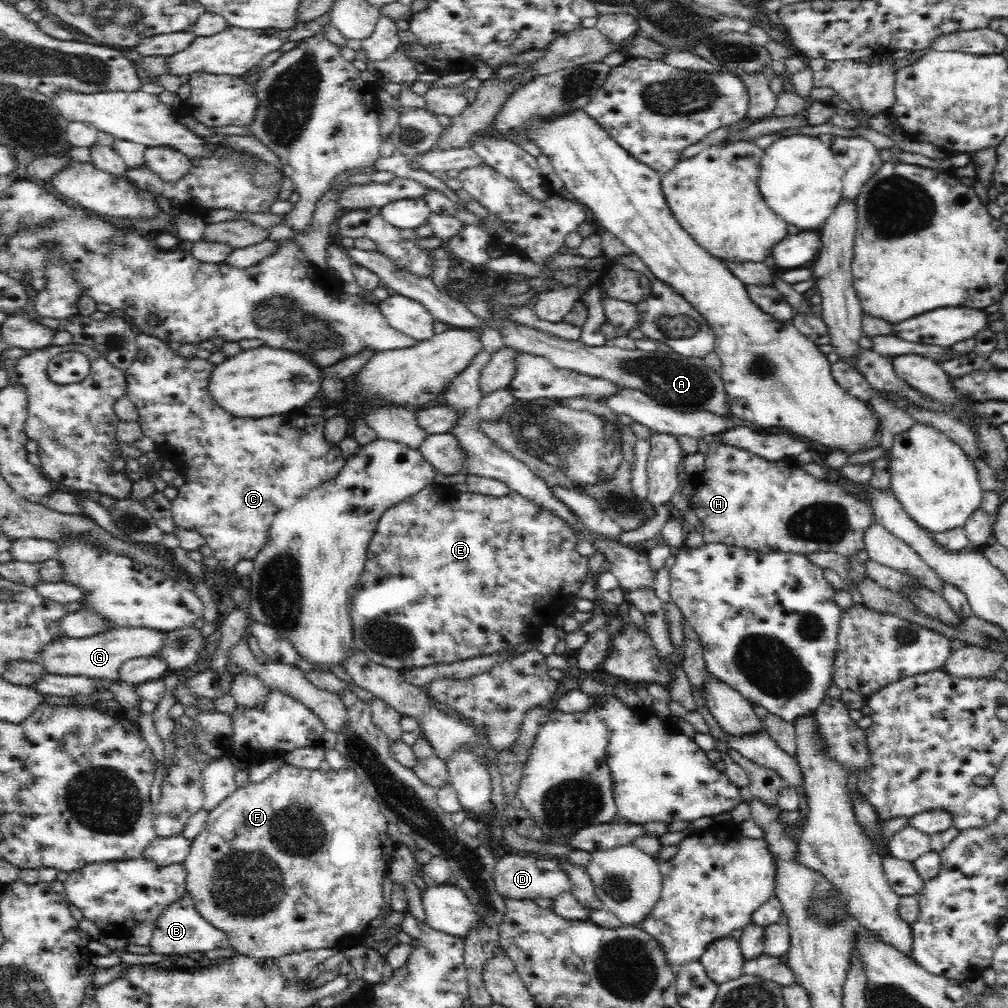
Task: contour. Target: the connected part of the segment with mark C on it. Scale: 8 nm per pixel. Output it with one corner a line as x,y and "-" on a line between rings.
143,333
137,335
136,344
136,358
125,370
125,392
138,411
137,421
143,435
152,438
165,462
184,479
176,498
171,500
174,524
177,528
199,532
212,549
212,556
220,561
222,570
236,576
234,566
240,560
253,560
266,544
274,514
290,508
300,496
308,496
322,482
332,480
345,468
346,460
336,444
329,446
325,441
326,420
319,413
299,410
272,418
232,416
210,396
208,383
214,363
196,356
192,359
178,356
163,340

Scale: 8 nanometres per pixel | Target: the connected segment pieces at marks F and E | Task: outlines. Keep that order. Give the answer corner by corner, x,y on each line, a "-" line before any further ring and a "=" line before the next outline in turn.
284,765
280,767
276,772
273,772
264,782
248,783
245,788
237,788
237,790
228,796
223,802
220,802
214,810
209,811
207,816
206,826
202,829
202,832
191,841
191,847
188,856
183,862
184,868
186,869
186,890
187,893
192,897
192,903
198,910
198,913
204,917
204,920
208,921
217,930
224,932
228,938
229,947
233,947
239,954
244,956
250,956
257,959
263,959
267,963
273,959
279,959
280,957
286,956
287,954
294,954
294,952
302,952
302,950
318,950
318,948
336,948
338,951
349,949
354,947
356,944
363,942
364,938
368,934
369,924
382,912
382,908
385,906
384,897
382,897
382,882
384,876
389,872
389,866
392,864
394,850
396,850
396,839
393,837
391,832
387,830
386,817
381,813
377,803
367,794
365,788
357,779
356,773
352,769
342,769
338,771
320,771
306,770
305,768
296,768
292,765
=
430,483
420,492
407,496
389,508
377,522
377,529
367,548
364,572
353,586
354,595
350,612
353,644
358,651
376,664
406,672
412,668
456,663
476,656
494,655
524,641
538,641
542,628
554,624
557,616
561,616
566,600
573,598
588,578
593,579
594,582
596,575
588,573
588,557
580,555
574,549
578,541
573,528
564,522
563,518
545,508
540,508
539,504
534,504
517,492
510,491
508,496
496,498
472,491
460,493
451,484

